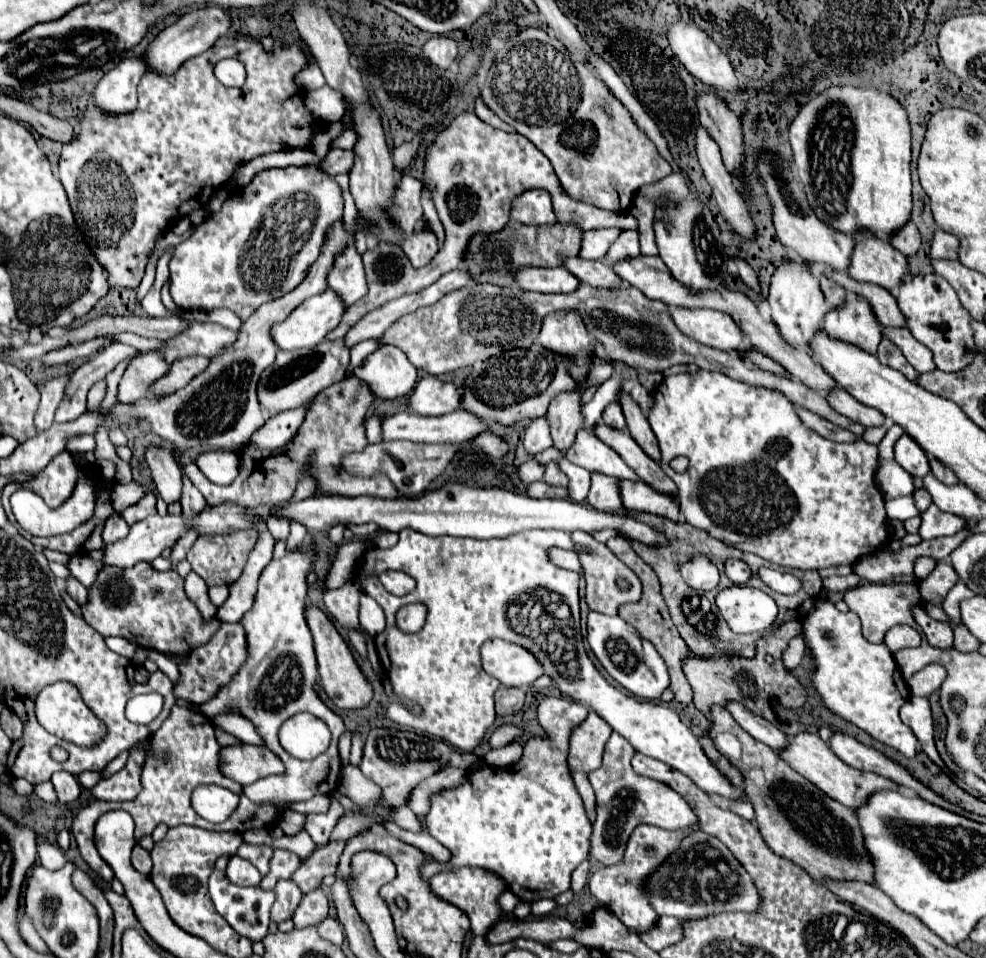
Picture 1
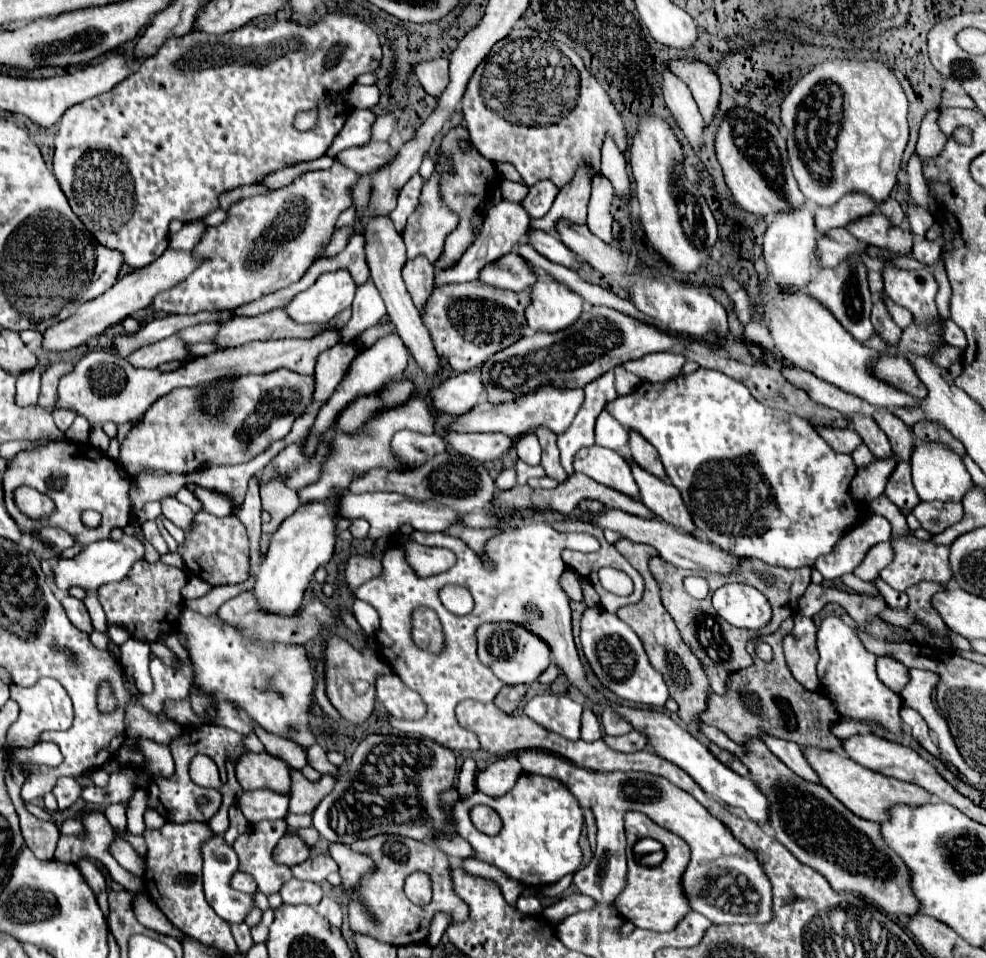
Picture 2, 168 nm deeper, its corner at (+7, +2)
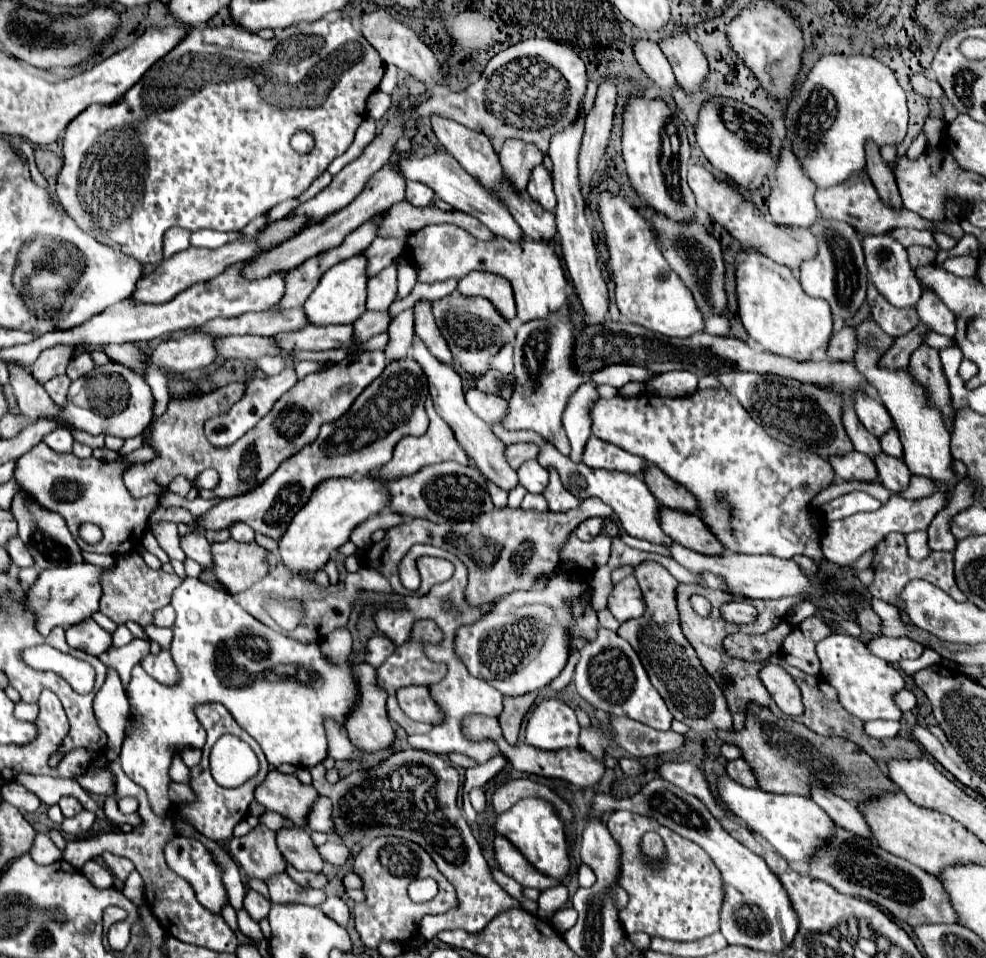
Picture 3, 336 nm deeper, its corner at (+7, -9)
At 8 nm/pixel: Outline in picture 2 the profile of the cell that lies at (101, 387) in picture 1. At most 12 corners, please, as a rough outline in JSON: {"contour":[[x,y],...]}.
{"contour":[[75,418],[67,430],[67,438],[73,442],[87,442],[89,422]]}

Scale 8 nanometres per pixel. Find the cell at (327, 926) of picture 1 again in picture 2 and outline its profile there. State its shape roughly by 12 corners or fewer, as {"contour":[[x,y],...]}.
{"contour":[[323,898],[315,906],[319,914],[341,928],[341,908],[335,900]]}

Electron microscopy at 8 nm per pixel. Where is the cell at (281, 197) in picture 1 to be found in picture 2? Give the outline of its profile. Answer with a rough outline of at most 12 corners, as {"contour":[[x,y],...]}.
{"contour":[[335,162],[231,204],[153,308],[229,310],[299,282],[351,206]]}

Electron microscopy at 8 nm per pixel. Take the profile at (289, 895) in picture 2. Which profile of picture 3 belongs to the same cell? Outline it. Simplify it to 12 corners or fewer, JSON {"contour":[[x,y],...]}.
{"contour":[[287,873],[267,881],[271,903],[321,905],[325,893],[303,889]]}

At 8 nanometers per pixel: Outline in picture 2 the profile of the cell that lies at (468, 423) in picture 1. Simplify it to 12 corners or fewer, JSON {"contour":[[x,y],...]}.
{"contour":[[551,386],[507,404],[477,404],[445,432],[561,434],[584,390]]}

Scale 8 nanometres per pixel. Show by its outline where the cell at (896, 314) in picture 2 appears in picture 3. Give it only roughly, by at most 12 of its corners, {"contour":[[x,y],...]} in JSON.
{"contour":[[927,333],[923,342],[937,350],[953,345],[951,338]]}

